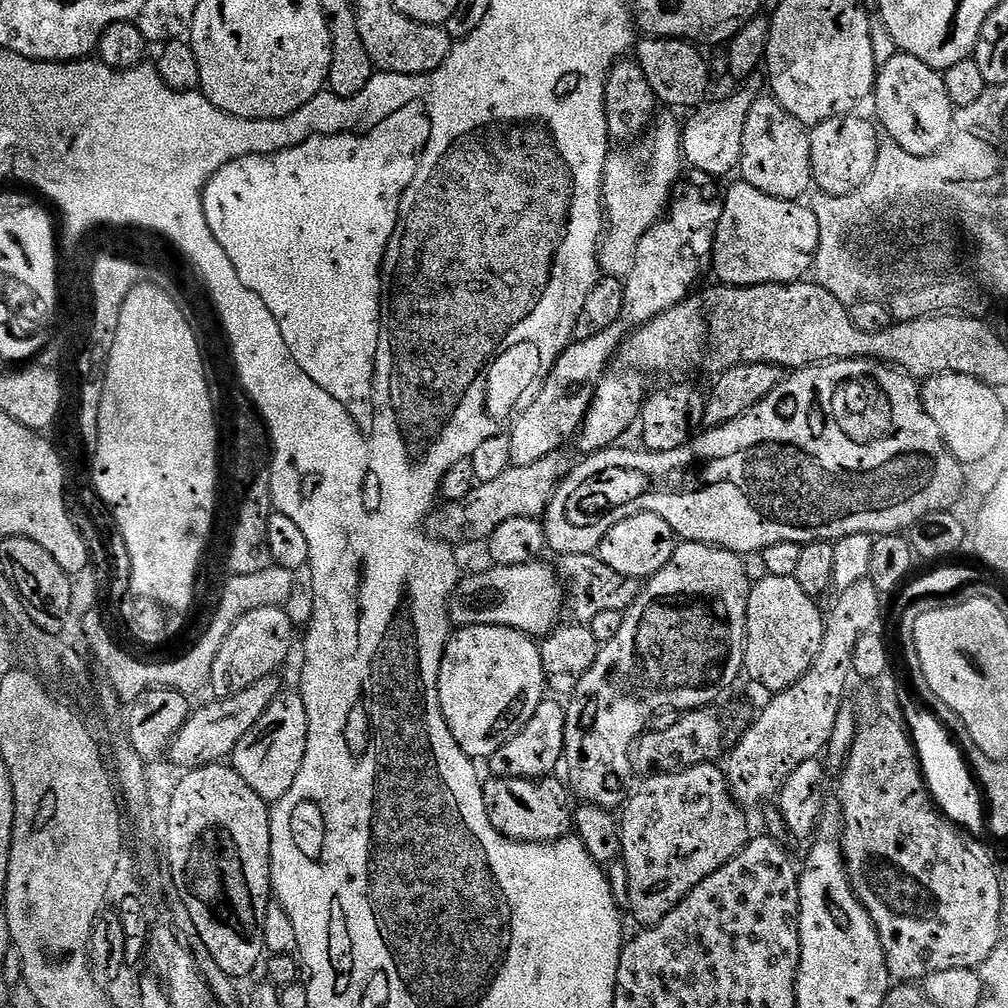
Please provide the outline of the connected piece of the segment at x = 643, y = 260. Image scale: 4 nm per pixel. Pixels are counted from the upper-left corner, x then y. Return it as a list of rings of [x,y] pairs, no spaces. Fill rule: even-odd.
[[[700,192],[677,195],[672,200],[663,219],[641,238],[631,260],[627,269],[629,281],[623,287],[624,299],[619,319],[597,336],[572,342],[565,349],[552,372],[539,385],[540,393],[533,398],[532,405],[521,414],[520,421],[513,426],[513,442],[511,440],[510,448],[514,453],[515,467],[525,468],[547,456],[559,453],[559,448],[571,436],[573,439],[577,435],[593,394],[591,387],[580,387],[588,383],[591,385],[605,375],[604,367],[607,366],[608,359],[615,354],[616,347],[623,340],[625,343],[629,333],[688,299],[693,291],[692,283],[696,280],[696,252],[692,249],[692,232],[698,231],[699,228],[711,229],[717,220],[718,208]]]

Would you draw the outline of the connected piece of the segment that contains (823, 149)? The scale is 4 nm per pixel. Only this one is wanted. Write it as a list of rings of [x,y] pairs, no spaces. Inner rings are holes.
[[[850,114],[846,117],[834,117],[813,127],[810,131],[810,166],[815,186],[826,198],[850,197],[860,188],[871,172],[876,160],[873,151],[865,152],[872,140],[871,128],[860,118]],[[848,149],[860,153],[856,159],[845,157]]]

